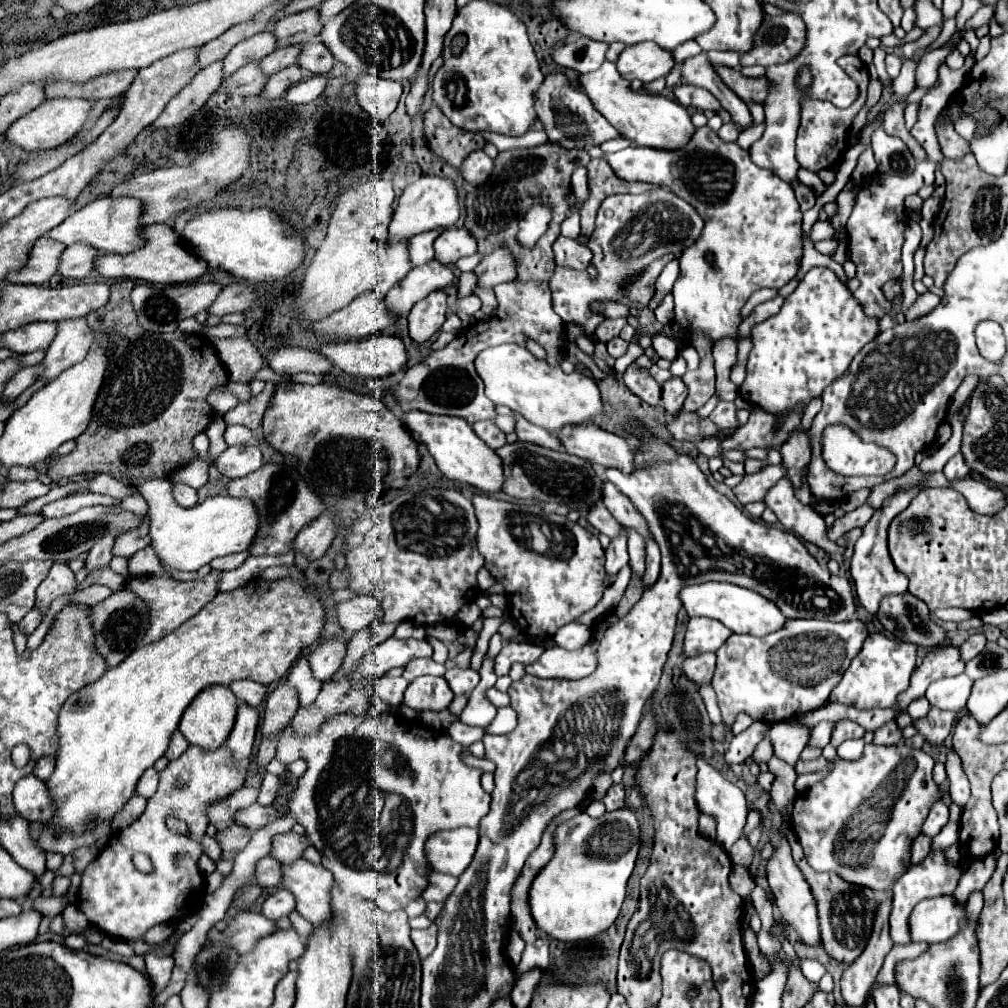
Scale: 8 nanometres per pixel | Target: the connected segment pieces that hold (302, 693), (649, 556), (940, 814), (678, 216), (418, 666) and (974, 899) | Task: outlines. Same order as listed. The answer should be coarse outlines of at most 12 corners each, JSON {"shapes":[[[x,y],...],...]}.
{"shapes":[[[308,653],[294,663],[288,683],[301,706],[314,703],[322,682],[310,671]],[[654,537],[646,539],[644,587],[660,575],[660,549]],[[944,801],[930,809],[922,833],[938,835],[950,815]],[[672,191],[610,195],[588,239],[598,279],[556,267],[554,311],[594,333],[622,297],[702,217]],[[414,659],[402,677],[412,681],[420,675],[444,675],[446,667],[432,659]],[[982,891],[970,895],[968,913],[974,917],[974,923],[982,911]]]}

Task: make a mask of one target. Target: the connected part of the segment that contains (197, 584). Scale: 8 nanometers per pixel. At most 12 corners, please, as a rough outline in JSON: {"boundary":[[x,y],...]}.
{"boundary":[[220,571],[180,583],[128,581],[150,605],[144,643],[166,637],[216,597]]}

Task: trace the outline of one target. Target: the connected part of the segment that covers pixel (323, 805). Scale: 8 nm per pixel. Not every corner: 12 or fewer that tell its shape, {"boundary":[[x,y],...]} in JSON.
{"boundary":[[390,713],[284,729],[290,811],[346,901],[428,885],[490,811],[462,745]]}

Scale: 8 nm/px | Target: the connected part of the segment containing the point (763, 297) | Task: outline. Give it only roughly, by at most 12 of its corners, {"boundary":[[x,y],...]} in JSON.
{"boundary":[[778,289],[756,291],[742,309],[746,317],[756,305],[778,295]]}

